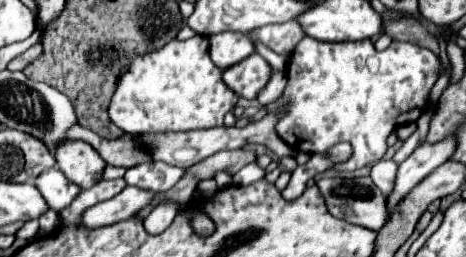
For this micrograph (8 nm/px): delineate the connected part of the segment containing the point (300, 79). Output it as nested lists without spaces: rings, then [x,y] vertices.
[[[306,36],[292,52],[288,62],[288,86],[284,98],[290,100],[290,112],[276,124],[278,136],[294,150],[306,154],[328,154],[338,142],[352,144],[352,156],[332,164],[330,170],[352,172],[378,162],[388,150],[388,136],[404,124],[416,122],[430,102],[432,86],[440,74],[440,58],[416,44],[390,44],[384,52],[376,52],[370,40],[362,42],[322,42]]]

